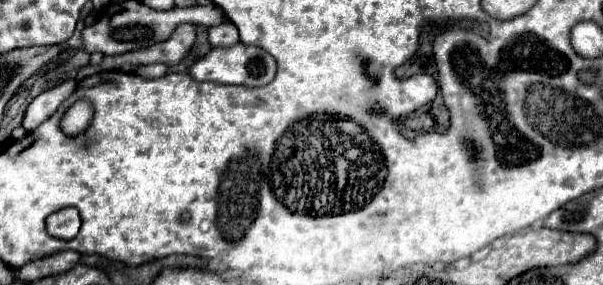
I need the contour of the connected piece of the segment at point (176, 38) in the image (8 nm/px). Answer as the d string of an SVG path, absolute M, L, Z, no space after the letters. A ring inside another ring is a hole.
M179 24L167 42L161 42L161 44L155 44L155 46L149 46L143 50L127 52L121 56L105 56L103 62L98 66L89 64L82 67L76 80L82 80L102 71L121 70L123 64L133 64L133 66L153 64L153 62L179 64L191 50L193 42L195 42L195 26L193 24Z

